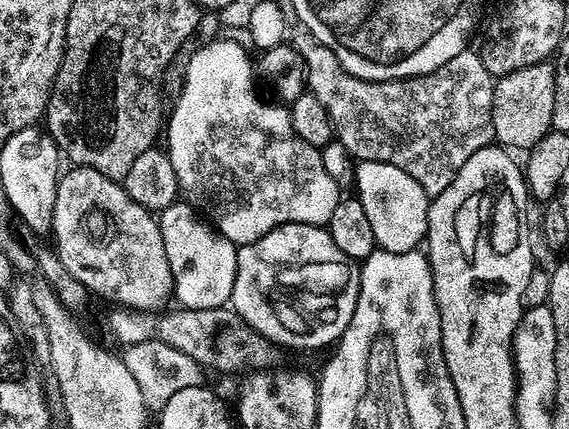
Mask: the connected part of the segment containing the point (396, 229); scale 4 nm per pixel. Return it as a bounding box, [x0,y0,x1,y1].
[354,161,429,253]

